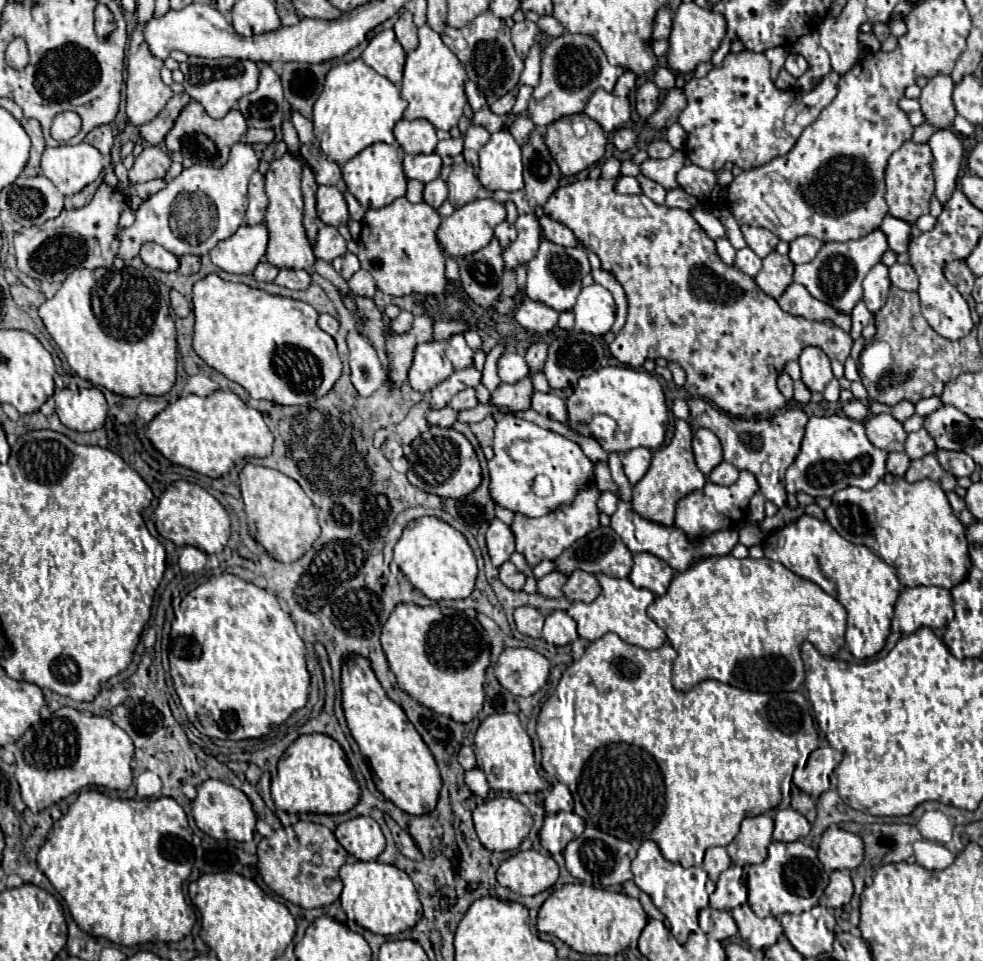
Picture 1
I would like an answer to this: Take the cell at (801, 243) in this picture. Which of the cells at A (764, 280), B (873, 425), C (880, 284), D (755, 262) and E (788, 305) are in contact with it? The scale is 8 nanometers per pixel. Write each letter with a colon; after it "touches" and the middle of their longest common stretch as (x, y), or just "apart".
A: touches (790, 258)
B: apart
C: apart
D: apart
E: apart

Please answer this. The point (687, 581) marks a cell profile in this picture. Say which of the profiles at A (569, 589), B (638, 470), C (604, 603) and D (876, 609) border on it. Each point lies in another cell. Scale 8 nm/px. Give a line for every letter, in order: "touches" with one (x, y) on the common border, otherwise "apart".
A: apart
B: apart
C: touches (655, 621)
D: touches (819, 588)

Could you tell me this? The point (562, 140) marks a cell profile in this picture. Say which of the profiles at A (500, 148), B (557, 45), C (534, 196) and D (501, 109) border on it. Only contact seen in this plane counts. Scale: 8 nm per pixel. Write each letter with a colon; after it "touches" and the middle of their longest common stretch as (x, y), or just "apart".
A: apart
B: touches (562, 118)
C: touches (551, 153)
D: apart

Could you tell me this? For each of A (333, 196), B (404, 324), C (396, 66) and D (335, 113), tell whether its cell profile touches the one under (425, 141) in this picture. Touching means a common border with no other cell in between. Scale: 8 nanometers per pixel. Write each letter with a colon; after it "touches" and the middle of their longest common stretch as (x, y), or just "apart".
A: apart
B: apart
C: apart
D: touches (393, 132)

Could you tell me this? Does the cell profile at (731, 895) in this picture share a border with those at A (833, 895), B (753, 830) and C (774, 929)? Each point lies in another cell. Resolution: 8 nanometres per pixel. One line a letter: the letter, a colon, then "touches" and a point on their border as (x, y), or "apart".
A: apart
B: touches (738, 865)
C: touches (738, 906)

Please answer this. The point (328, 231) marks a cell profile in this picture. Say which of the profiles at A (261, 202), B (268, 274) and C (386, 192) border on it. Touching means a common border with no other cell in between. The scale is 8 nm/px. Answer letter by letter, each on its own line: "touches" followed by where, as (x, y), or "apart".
A: apart
B: apart
C: apart

